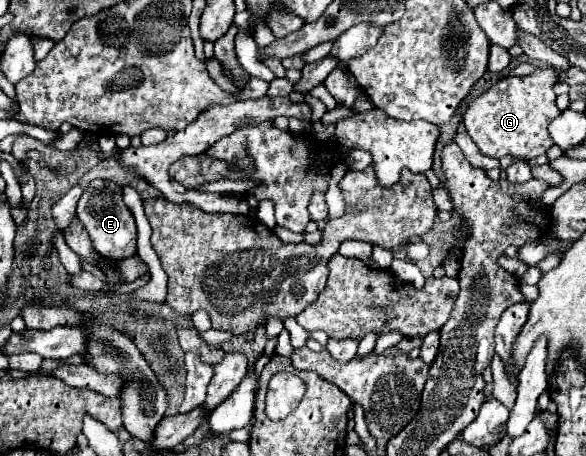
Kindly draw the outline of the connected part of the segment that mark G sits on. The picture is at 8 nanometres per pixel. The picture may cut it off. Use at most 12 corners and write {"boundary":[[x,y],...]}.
{"boundary":[[553,69],[505,77],[465,129],[487,155],[533,159],[551,145]]}

